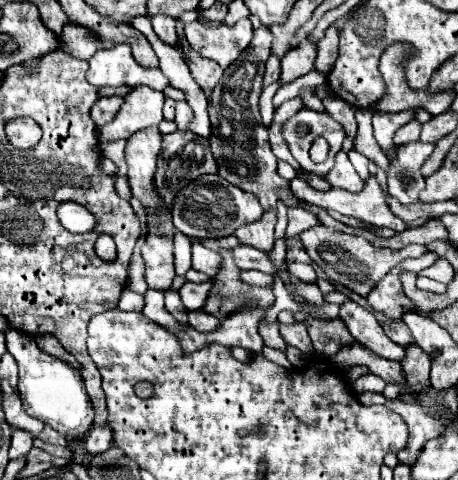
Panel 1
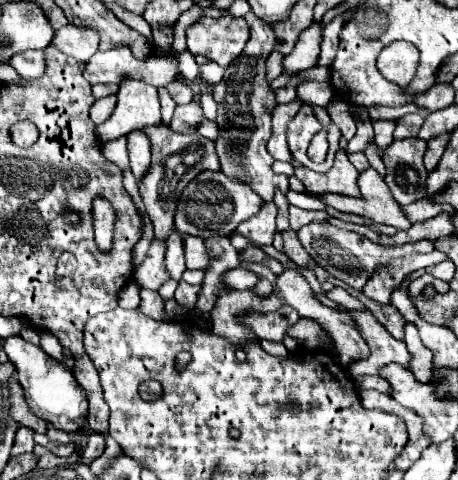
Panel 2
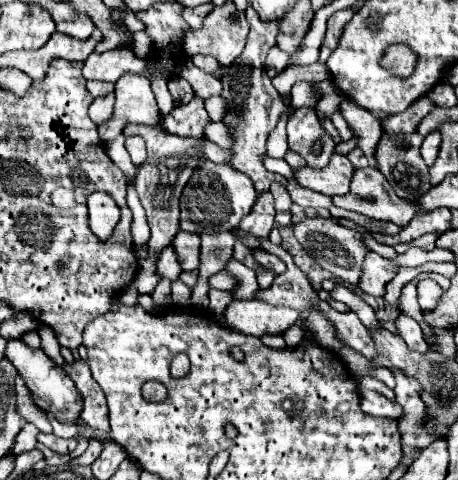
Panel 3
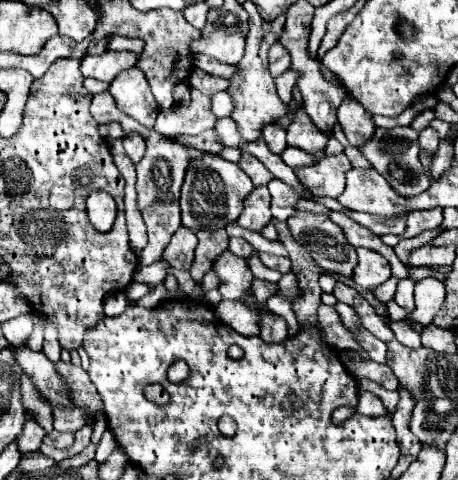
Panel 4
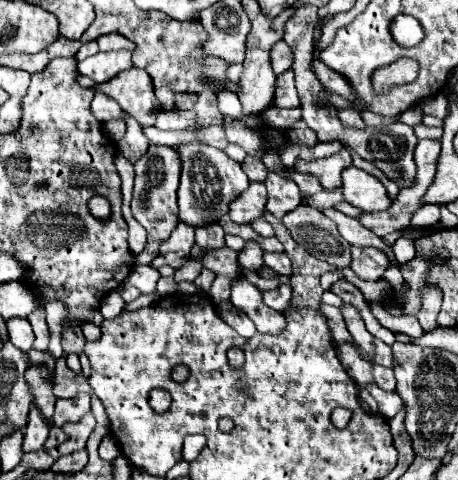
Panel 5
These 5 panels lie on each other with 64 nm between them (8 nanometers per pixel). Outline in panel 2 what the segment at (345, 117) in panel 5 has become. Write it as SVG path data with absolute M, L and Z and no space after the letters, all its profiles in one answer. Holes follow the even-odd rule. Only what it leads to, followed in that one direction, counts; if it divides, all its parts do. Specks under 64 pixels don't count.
M372 140L372 144L368 144L368 146L366 146L364 154L366 154L370 167L374 168L375 170L378 170L378 173L382 177L385 177L386 168L380 156L380 148L376 146L376 142L374 142L374 140Z

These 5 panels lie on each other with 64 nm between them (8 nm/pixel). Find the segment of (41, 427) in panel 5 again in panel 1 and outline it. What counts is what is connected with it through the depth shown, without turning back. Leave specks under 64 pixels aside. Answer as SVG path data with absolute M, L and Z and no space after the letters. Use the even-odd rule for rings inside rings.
M14 430L12 432L12 444L10 444L10 458L18 458L18 456L26 456L32 448L32 434L24 432L24 430Z

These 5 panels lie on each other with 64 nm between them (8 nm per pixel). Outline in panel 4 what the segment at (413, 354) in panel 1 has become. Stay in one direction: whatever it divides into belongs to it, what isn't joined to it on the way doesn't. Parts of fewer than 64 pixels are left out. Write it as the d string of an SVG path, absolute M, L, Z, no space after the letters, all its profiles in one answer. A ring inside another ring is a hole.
M400 320L400 322L392 322L390 330L396 334L396 340L402 342L408 348L418 348L420 346L420 336L408 326L408 322Z

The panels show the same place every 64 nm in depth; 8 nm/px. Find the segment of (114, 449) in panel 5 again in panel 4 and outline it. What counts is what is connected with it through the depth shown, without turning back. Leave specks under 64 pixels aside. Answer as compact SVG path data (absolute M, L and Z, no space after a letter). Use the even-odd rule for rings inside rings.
M109 429L105 431L96 449L95 459L102 463L112 454L114 449L118 448L118 444Z

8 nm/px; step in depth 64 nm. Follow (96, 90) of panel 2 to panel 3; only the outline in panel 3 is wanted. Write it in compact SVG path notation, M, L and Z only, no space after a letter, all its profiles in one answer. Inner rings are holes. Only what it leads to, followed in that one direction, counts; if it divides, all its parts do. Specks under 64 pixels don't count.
M88 80L88 82L86 82L86 88L88 88L88 92L90 92L94 98L97 98L99 96L105 96L108 92L112 92L112 90L114 90L114 84L104 84L104 82Z

